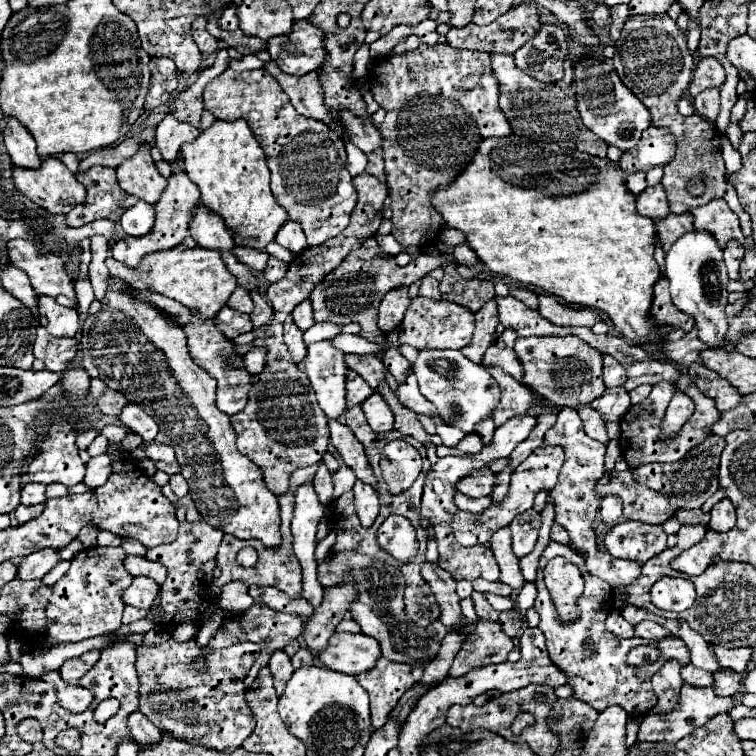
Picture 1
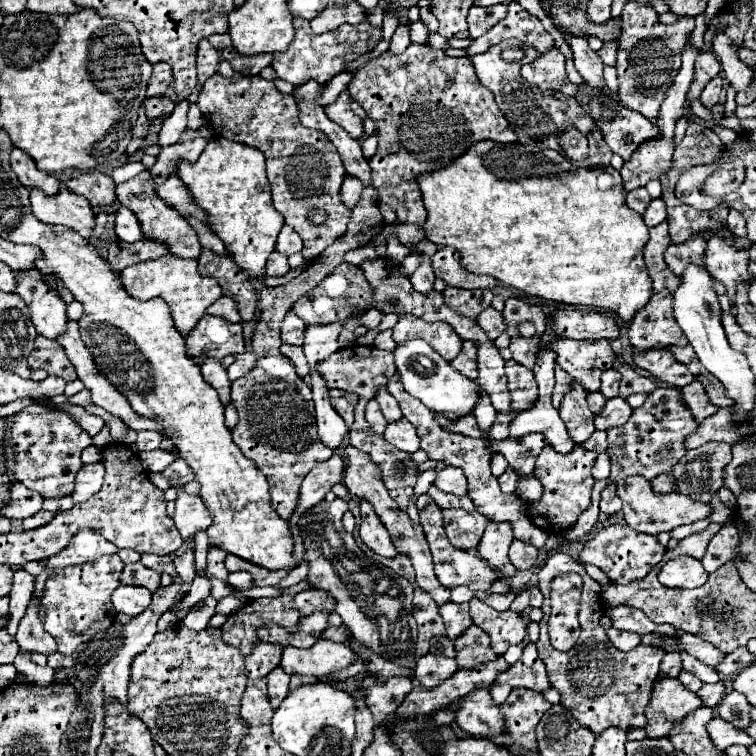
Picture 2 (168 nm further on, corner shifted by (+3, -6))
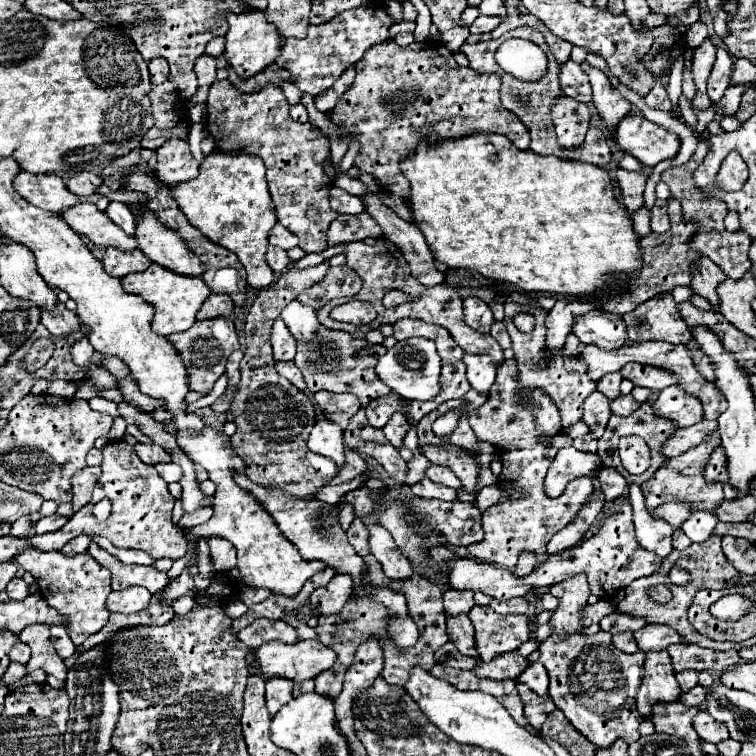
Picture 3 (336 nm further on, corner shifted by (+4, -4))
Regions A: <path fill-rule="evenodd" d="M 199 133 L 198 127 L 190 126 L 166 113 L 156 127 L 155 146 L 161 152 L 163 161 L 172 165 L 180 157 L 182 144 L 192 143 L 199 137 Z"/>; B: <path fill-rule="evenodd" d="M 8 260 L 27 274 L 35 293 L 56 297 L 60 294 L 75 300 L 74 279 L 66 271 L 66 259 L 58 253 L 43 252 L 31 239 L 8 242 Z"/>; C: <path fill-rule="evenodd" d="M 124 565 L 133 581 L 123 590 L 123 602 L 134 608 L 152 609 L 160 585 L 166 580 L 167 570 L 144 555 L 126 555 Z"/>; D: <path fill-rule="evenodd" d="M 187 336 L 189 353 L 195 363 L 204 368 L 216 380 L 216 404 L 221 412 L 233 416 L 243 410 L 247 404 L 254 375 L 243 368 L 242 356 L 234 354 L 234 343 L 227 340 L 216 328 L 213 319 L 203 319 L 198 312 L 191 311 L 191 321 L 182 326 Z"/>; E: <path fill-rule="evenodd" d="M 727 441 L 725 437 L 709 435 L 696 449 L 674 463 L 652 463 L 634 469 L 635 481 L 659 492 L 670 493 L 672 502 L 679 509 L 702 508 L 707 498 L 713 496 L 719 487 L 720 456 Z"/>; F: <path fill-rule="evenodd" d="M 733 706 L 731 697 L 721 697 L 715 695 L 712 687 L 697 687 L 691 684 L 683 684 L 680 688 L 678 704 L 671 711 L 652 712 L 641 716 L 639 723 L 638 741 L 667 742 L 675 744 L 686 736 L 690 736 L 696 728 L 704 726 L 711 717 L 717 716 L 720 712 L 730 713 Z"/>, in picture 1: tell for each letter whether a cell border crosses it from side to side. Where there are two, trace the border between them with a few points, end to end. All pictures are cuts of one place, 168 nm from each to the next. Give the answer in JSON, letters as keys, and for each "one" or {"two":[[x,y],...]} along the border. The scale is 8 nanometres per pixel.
{"A":"one","B":"one","C":{"two":[[133,577],[150,577],[159,585]]},"D":"one","E":"one","F":"one"}

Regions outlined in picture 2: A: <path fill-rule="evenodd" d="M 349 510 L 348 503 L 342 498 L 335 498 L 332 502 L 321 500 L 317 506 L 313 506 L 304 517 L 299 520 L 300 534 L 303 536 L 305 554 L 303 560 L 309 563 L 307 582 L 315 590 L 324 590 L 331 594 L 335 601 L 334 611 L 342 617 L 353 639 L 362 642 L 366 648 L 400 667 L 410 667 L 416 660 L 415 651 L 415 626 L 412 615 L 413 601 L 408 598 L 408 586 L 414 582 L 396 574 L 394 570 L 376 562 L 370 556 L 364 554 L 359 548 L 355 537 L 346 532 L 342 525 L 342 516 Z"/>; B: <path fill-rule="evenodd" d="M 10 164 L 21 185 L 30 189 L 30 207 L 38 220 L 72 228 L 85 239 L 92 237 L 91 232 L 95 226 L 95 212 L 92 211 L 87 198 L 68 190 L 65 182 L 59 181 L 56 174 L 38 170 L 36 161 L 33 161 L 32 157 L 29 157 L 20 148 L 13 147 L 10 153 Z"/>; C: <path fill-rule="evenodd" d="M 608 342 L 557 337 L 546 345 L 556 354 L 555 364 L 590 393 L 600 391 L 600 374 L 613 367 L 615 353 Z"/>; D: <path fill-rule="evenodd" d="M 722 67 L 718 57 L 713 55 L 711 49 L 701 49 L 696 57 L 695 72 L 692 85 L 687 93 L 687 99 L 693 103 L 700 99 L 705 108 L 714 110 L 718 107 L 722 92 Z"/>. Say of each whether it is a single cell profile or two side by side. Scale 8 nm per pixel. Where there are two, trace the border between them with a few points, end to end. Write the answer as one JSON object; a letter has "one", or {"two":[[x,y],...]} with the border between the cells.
{"A":"one","B":{"two":[[59,181],[58,191],[50,196],[42,189],[30,189]]},"C":"one","D":{"two":[[721,75],[716,75],[701,90],[699,98]]}}

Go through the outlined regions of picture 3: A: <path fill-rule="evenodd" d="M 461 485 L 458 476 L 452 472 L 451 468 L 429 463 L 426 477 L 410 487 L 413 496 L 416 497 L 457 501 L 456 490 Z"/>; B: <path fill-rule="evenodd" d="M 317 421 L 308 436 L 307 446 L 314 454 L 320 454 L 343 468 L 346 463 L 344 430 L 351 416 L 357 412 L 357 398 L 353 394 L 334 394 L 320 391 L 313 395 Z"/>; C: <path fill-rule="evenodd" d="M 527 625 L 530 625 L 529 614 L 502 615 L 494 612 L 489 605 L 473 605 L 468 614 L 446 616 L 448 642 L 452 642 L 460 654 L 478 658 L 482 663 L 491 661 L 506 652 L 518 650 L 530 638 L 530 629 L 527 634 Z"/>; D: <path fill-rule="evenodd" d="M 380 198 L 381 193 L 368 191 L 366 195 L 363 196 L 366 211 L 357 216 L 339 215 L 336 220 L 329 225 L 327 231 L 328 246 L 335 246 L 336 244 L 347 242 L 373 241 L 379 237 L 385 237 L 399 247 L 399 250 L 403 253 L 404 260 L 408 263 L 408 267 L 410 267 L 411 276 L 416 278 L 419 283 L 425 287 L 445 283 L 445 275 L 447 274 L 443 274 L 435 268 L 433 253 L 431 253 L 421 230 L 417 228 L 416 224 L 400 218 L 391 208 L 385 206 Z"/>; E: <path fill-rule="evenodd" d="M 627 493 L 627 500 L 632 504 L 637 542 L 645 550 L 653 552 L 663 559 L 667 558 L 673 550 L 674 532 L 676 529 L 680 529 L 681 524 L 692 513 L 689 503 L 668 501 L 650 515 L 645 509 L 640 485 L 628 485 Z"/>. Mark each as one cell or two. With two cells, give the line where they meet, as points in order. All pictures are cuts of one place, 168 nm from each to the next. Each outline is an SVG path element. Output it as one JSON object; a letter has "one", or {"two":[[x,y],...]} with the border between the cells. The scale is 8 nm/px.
{"A":{"two":[[426,477],[437,483],[452,487],[455,490]]},"B":{"two":[[317,418],[328,418],[335,422],[343,431]]},"C":{"two":[[468,614],[468,619],[474,630],[474,648],[478,657]]},"D":{"two":[[367,211],[381,229],[382,236]]},"E":{"two":[[652,514],[655,518],[664,519],[675,529]]}}

